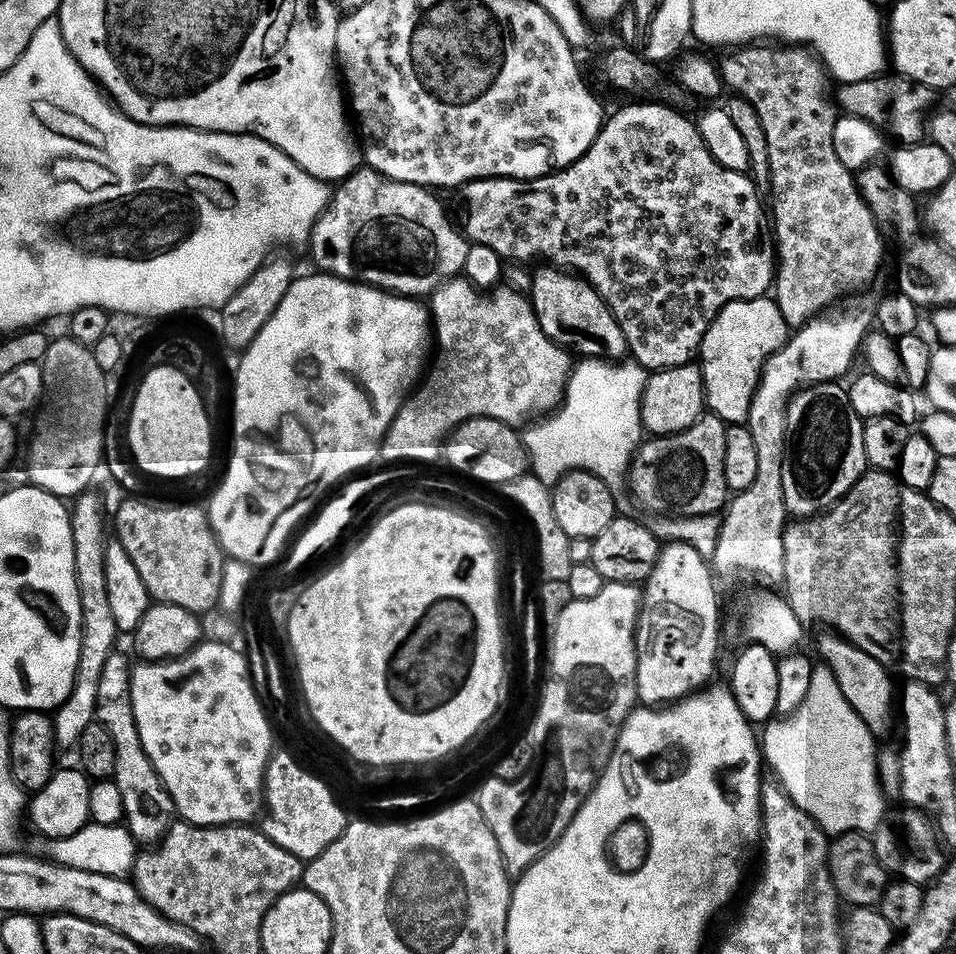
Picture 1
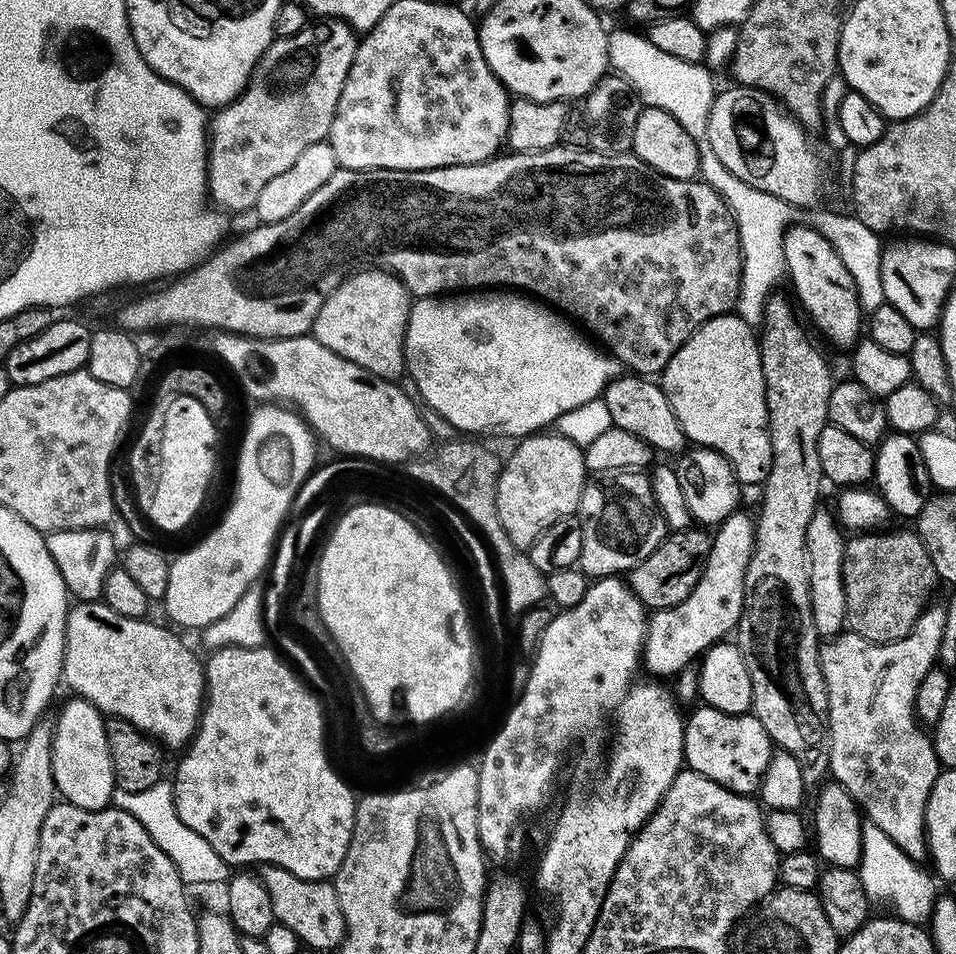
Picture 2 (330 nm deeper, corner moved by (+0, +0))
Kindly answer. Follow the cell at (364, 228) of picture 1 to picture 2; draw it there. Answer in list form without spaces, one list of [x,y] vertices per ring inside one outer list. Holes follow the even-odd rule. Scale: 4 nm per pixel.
[[[365,268],[352,273],[324,299],[322,310],[318,310],[312,323],[311,335],[326,350],[334,350],[378,378],[396,382],[406,372],[404,335],[412,305],[408,288],[391,272]]]

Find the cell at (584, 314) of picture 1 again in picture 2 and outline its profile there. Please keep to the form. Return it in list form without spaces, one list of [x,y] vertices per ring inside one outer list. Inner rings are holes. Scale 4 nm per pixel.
[[[621,374],[605,386],[602,399],[606,410],[610,410],[613,428],[627,430],[636,438],[642,438],[642,442],[646,442],[657,453],[679,453],[685,447],[684,431],[678,426],[678,418],[674,418],[674,410],[670,410],[663,387],[655,379]]]

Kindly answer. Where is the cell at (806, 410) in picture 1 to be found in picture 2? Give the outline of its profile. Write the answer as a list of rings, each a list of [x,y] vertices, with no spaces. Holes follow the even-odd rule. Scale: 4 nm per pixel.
[[[818,510],[813,514],[810,526],[806,526],[808,585],[810,586],[810,610],[814,614],[816,632],[821,638],[839,636],[841,632],[845,631],[848,623],[846,590],[844,589],[845,543],[845,533],[833,513],[831,516],[830,513],[824,512],[824,510]]]

